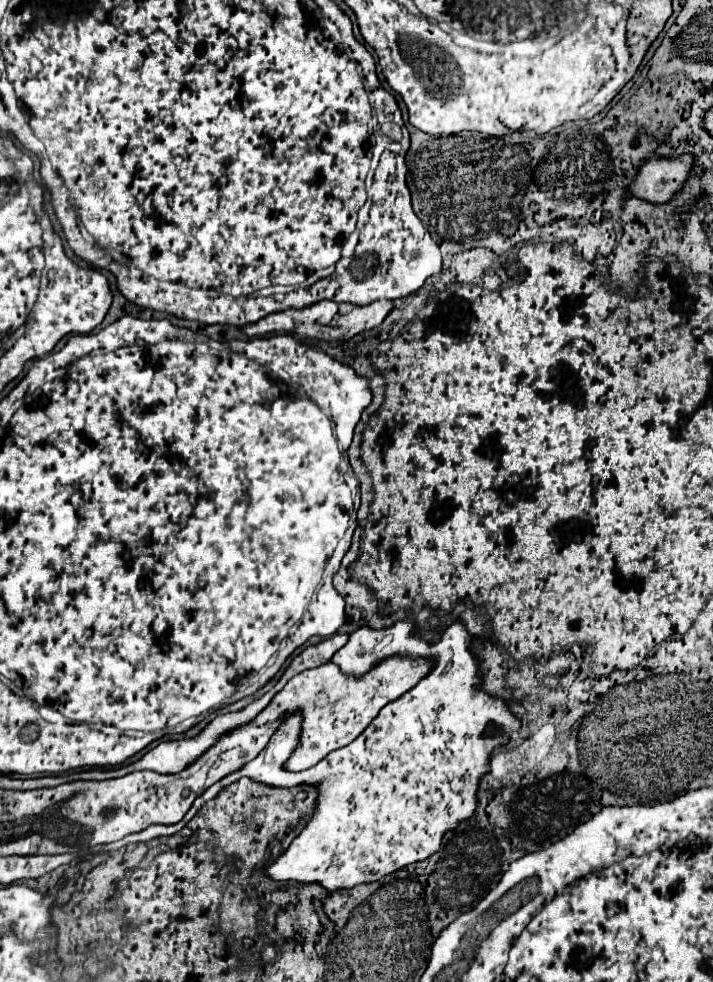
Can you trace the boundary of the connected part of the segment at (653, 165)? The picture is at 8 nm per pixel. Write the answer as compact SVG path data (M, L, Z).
M686 152L676 158L650 158L628 184L628 194L650 204L666 204L676 198L694 172L696 156Z

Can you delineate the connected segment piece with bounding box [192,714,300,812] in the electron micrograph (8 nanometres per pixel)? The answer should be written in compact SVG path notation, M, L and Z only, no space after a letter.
M296 714L290 716L290 718L286 718L286 720L282 722L282 728L270 738L268 746L266 746L250 764L246 764L242 770L238 770L238 772L234 772L234 774L230 774L230 776L226 776L224 780L220 780L220 782L214 784L212 788L208 788L208 790L194 802L192 810L194 810L194 812L200 810L208 800L216 798L222 788L226 788L226 786L238 782L238 780L244 778L244 776L250 778L250 780L254 780L254 782L258 782L258 784L266 784L266 786L272 786L272 788L290 788L290 772L286 772L286 770L282 768L282 764L284 764L284 758L290 758L290 752L294 750L294 744L298 744L298 728L300 728L300 720L298 720Z

